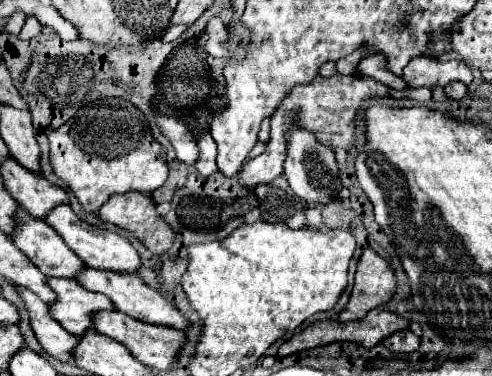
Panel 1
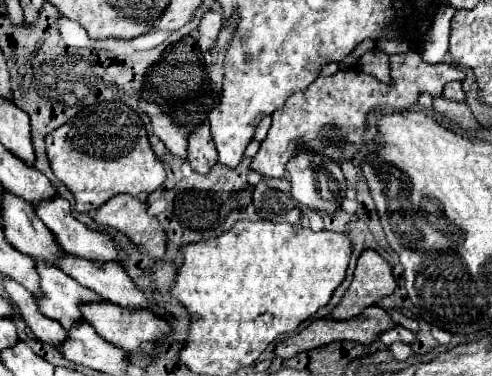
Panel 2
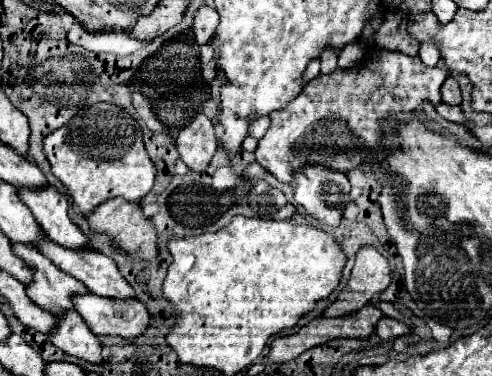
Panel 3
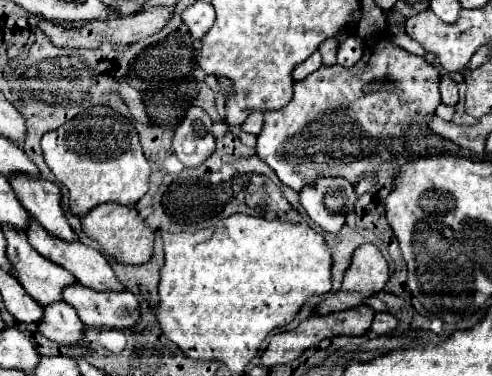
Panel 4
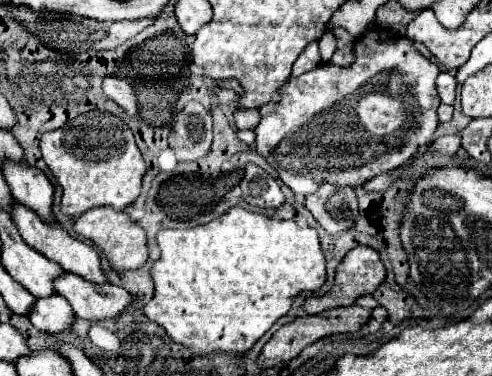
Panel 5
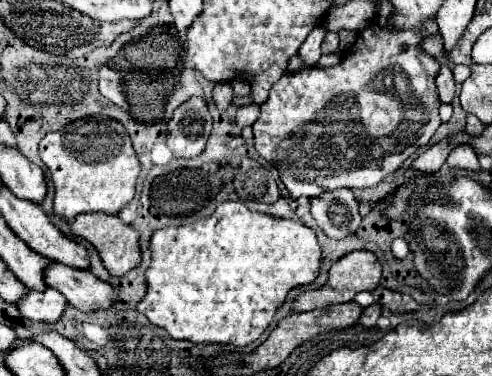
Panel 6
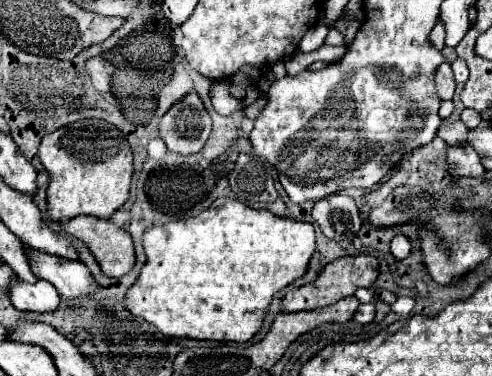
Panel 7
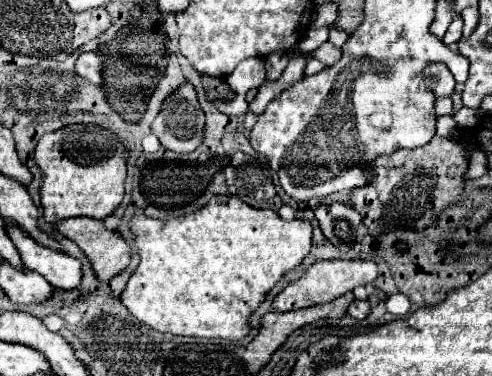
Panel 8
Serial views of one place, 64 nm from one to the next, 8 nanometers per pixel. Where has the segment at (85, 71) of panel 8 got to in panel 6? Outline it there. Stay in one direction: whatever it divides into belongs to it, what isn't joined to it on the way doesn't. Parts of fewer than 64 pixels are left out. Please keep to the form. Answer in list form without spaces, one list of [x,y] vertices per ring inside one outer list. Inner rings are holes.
[[[107,66],[100,67],[98,74],[98,88],[100,93],[105,98],[108,98],[110,102],[114,102],[114,104],[122,106],[124,110],[128,110],[128,102],[126,102],[126,98],[124,98],[124,94],[122,94],[121,75]]]

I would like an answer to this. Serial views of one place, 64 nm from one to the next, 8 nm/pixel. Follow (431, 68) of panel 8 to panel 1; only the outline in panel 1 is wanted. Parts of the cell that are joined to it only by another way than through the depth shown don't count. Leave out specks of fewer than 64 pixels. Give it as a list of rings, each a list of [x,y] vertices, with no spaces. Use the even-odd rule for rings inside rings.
[[[450,82],[448,86],[444,86],[444,92],[446,92],[448,98],[462,100],[466,96],[466,86],[462,82]]]

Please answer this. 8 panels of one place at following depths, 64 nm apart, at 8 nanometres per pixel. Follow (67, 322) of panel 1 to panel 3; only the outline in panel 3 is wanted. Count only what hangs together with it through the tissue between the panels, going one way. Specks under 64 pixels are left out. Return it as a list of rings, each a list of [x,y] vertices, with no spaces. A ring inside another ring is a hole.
[[[12,244],[12,252],[20,256],[32,268],[32,280],[26,284],[26,292],[34,304],[58,314],[72,308],[70,296],[88,292],[74,276],[68,276],[56,268],[48,258],[44,258],[36,248],[28,244]]]

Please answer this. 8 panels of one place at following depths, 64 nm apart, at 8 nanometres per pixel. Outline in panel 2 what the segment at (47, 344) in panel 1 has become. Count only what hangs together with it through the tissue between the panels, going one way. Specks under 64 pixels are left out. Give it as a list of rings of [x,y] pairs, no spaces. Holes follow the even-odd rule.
[[[4,276],[2,286],[4,286],[6,294],[10,296],[10,300],[16,304],[16,308],[20,310],[22,320],[30,326],[30,330],[36,334],[38,340],[50,342],[54,346],[58,346],[60,342],[66,340],[66,330],[60,328],[60,324],[56,324],[56,320],[44,316],[38,310],[36,302],[34,302],[34,296],[22,284],[18,284],[16,280]]]

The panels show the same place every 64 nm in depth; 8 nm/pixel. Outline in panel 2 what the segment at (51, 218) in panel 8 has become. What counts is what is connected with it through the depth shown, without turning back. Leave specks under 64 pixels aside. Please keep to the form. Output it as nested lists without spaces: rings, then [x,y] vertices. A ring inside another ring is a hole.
[[[96,102],[46,136],[46,154],[54,176],[72,192],[76,212],[92,212],[116,194],[146,198],[166,178],[148,146],[140,116],[122,102]]]

